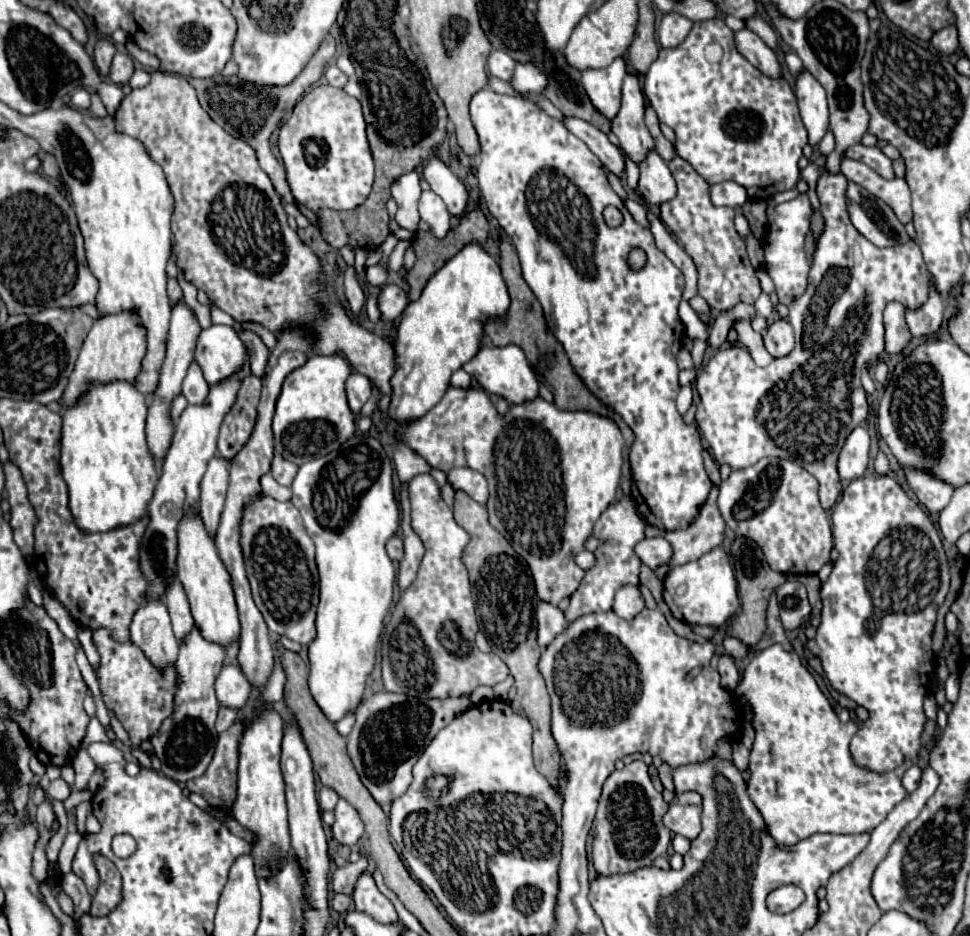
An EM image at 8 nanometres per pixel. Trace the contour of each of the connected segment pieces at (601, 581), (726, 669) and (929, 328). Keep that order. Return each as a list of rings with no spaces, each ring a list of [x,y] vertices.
[[[621,498],[619,502],[611,504],[611,508],[607,508],[603,512],[603,516],[597,520],[595,524],[595,536],[609,540],[605,546],[595,550],[597,556],[597,564],[593,568],[589,568],[585,572],[585,578],[581,582],[581,586],[577,588],[577,592],[571,596],[569,600],[569,608],[565,610],[565,620],[573,622],[585,614],[593,614],[593,612],[605,612],[611,610],[613,604],[613,596],[615,590],[621,588],[623,584],[635,584],[639,586],[639,566],[641,560],[635,556],[633,546],[645,538],[645,522],[639,518],[635,504],[631,498]]]
[[[723,654],[723,656],[719,658],[719,668],[717,668],[717,670],[719,670],[719,674],[721,674],[723,686],[733,692],[733,690],[737,688],[737,682],[739,682],[739,670],[737,670],[733,658],[727,656],[727,654]]]
[[[929,282],[929,298],[927,302],[917,308],[917,310],[909,310],[907,308],[907,324],[913,336],[925,338],[931,336],[939,330],[943,322],[943,300],[941,294],[937,292],[937,288],[933,286],[933,282]]]

